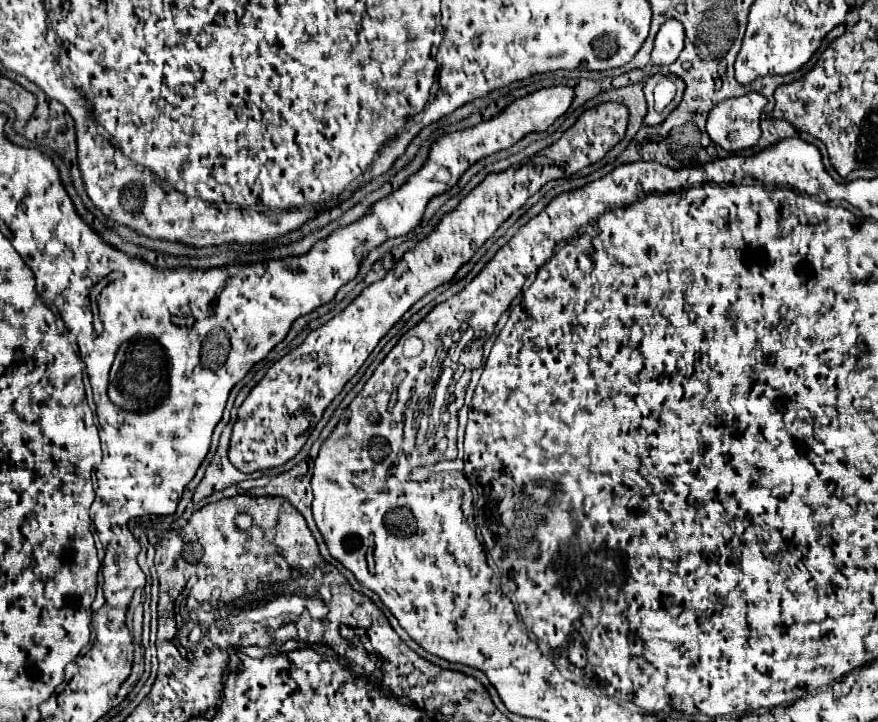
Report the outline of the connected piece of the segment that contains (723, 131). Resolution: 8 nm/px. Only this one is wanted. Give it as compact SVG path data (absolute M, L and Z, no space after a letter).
M746 93L714 105L706 123L710 139L726 151L742 151L756 145L764 105L766 97L760 93Z

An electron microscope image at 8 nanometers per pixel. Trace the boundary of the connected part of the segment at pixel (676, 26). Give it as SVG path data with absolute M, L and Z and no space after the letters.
M668 19L654 39L652 63L668 67L678 59L682 49L684 49L684 25L676 19Z

